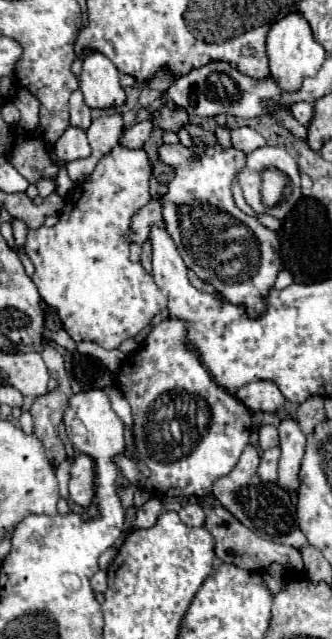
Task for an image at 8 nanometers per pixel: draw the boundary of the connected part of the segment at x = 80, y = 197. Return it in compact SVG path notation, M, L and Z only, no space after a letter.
M117 145L109 155L99 159L89 179L73 187L59 215L59 223L33 229L27 235L27 257L35 265L33 283L41 299L57 309L61 325L73 341L93 341L105 349L117 349L123 341L145 329L151 319L167 307L167 297L155 285L151 273L147 273L141 263L131 263L129 259L129 223L133 213L151 201L149 181L151 167L147 153L143 149L125 149Z

